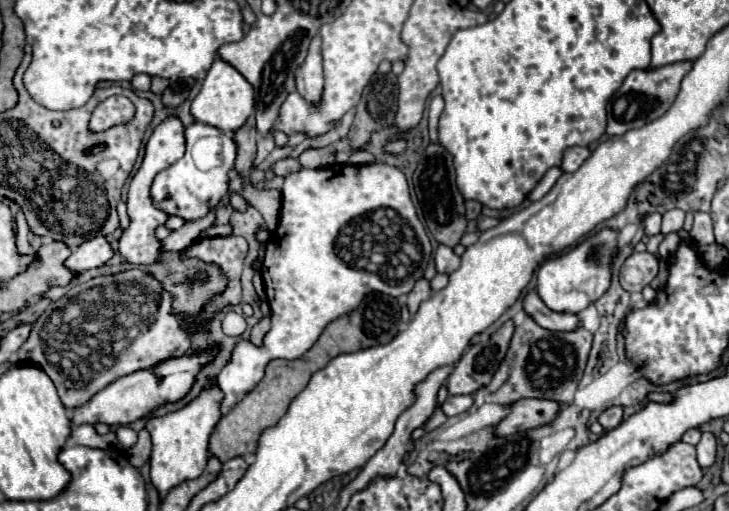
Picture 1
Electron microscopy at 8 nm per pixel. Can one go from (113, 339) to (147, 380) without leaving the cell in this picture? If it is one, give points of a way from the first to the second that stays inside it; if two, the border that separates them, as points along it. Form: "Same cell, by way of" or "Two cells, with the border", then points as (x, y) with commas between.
Two cells, with the border (91, 398), (109, 384), (114, 383), (115, 380), (122, 379), (123, 376), (134, 375), (135, 372), (154, 368), (165, 360), (185, 355)

